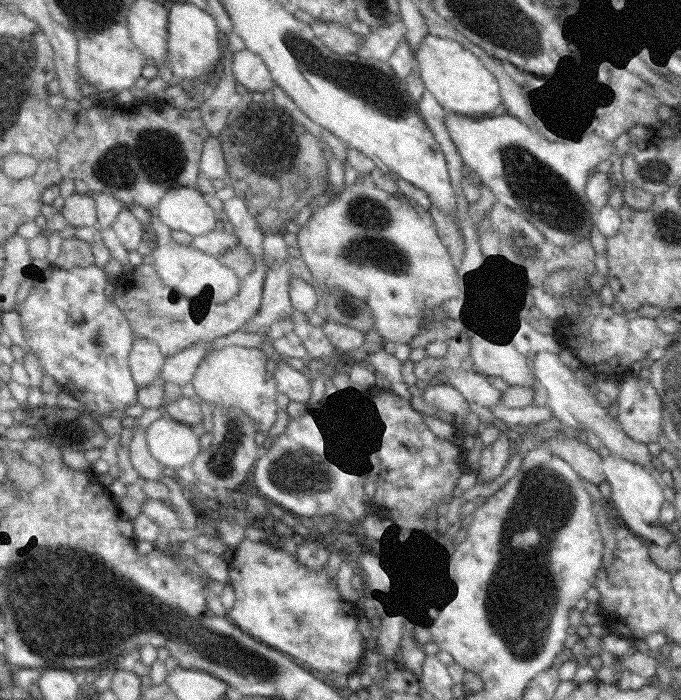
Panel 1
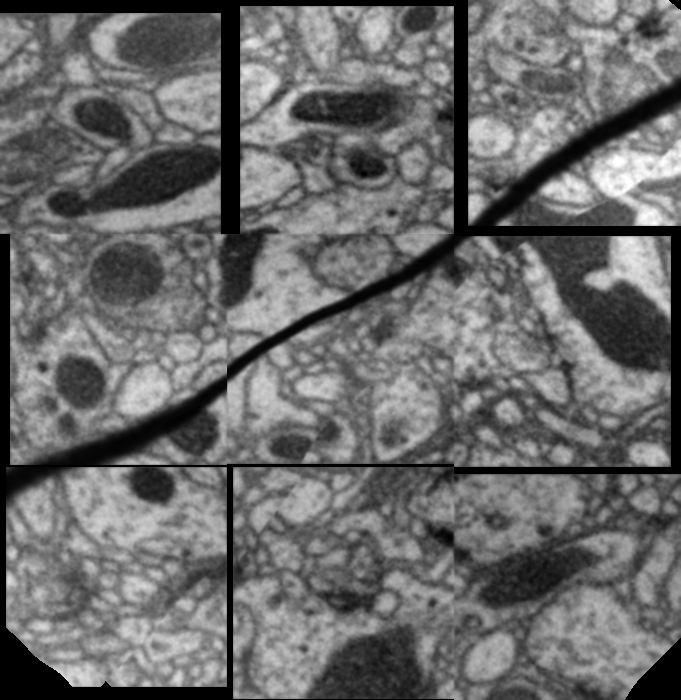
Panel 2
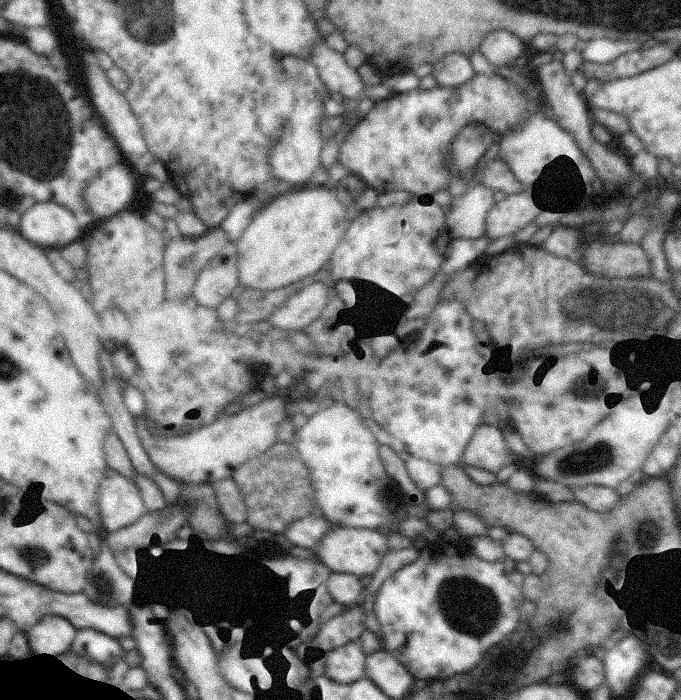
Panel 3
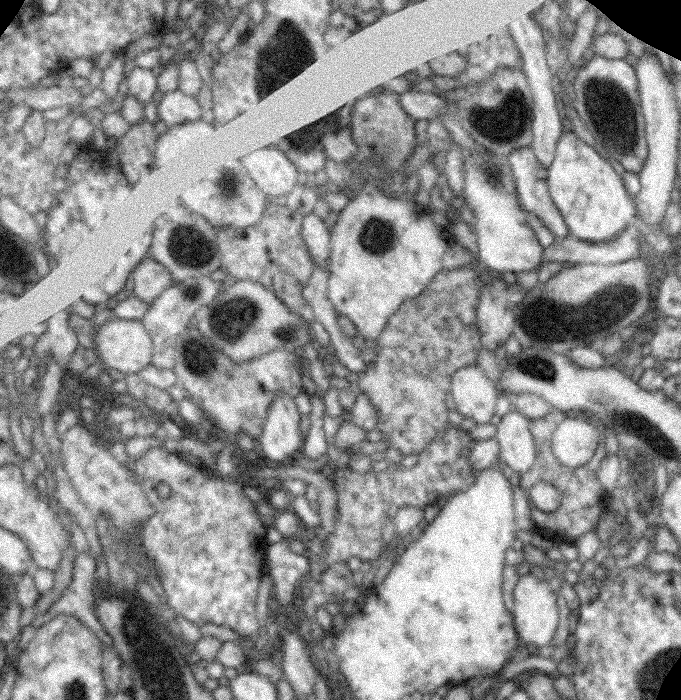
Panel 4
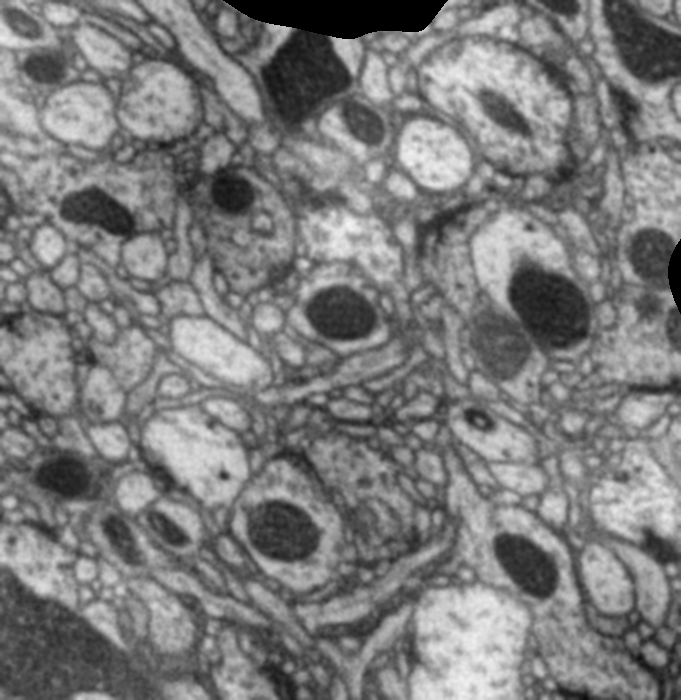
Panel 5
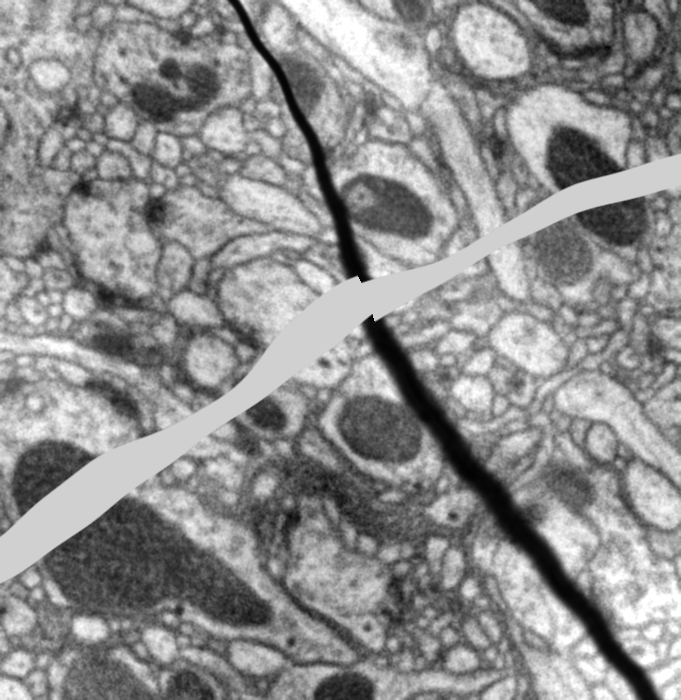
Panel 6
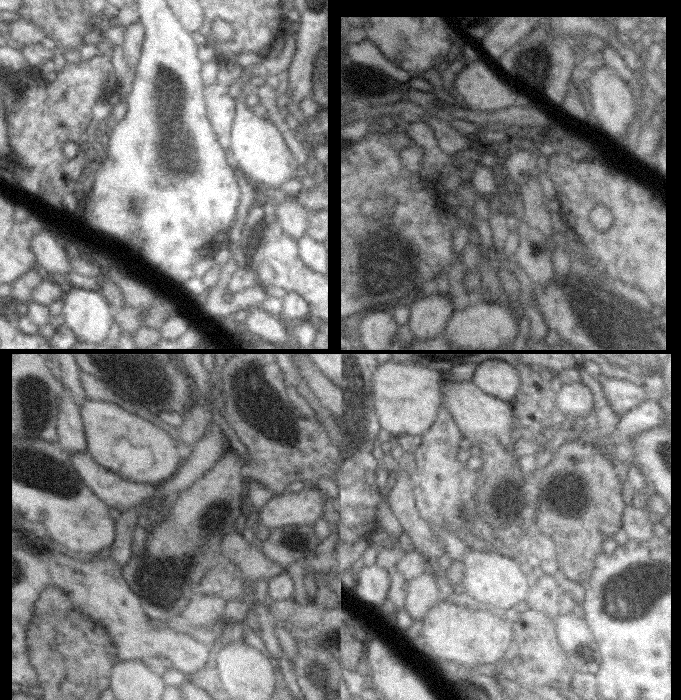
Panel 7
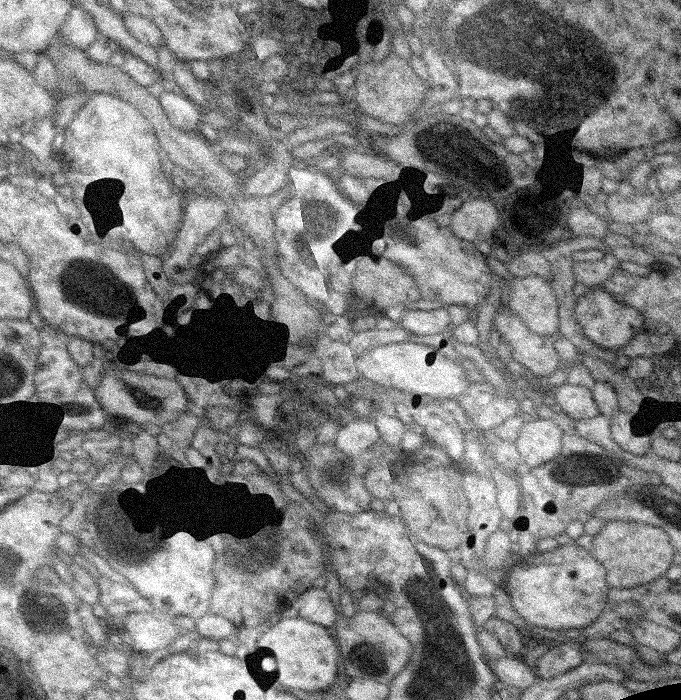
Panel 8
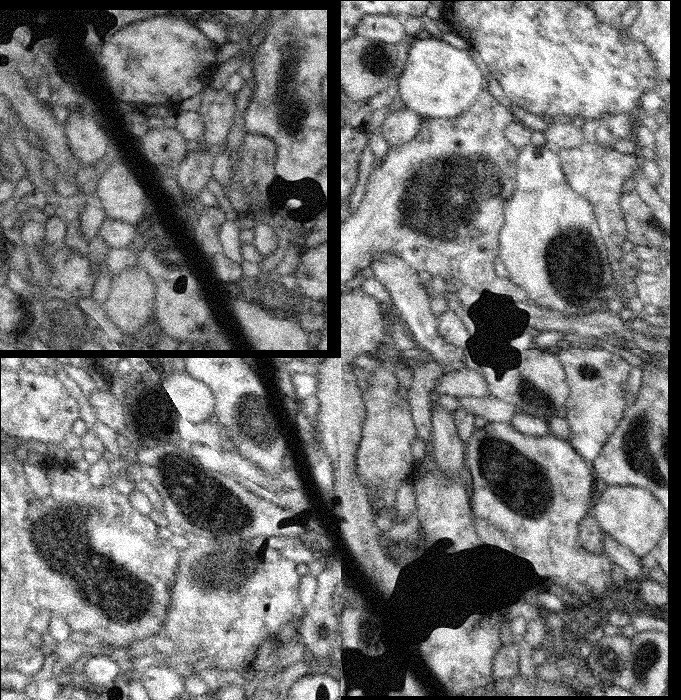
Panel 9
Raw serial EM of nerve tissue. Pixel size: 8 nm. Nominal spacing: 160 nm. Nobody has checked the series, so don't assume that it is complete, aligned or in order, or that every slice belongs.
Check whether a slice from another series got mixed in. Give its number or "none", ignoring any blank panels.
3

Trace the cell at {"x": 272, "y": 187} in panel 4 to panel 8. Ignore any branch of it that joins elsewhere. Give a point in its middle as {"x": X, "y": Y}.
{"x": 537, "y": 441}

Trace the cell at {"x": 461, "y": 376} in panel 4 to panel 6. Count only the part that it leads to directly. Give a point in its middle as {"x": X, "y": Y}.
{"x": 533, "y": 346}

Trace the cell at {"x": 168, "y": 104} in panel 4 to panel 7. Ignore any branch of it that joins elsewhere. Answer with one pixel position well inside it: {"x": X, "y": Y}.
{"x": 424, "y": 594}

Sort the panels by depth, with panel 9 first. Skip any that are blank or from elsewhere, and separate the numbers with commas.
9, 8, 5, 6, 1, 2, 7, 4

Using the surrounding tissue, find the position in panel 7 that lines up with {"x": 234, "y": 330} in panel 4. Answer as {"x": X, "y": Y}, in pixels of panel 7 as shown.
{"x": 540, "y": 58}

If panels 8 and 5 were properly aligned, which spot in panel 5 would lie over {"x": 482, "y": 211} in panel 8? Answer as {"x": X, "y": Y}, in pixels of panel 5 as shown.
{"x": 126, "y": 491}

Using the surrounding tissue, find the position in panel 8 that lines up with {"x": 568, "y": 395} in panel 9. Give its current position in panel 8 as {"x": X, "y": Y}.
{"x": 80, "y": 383}

